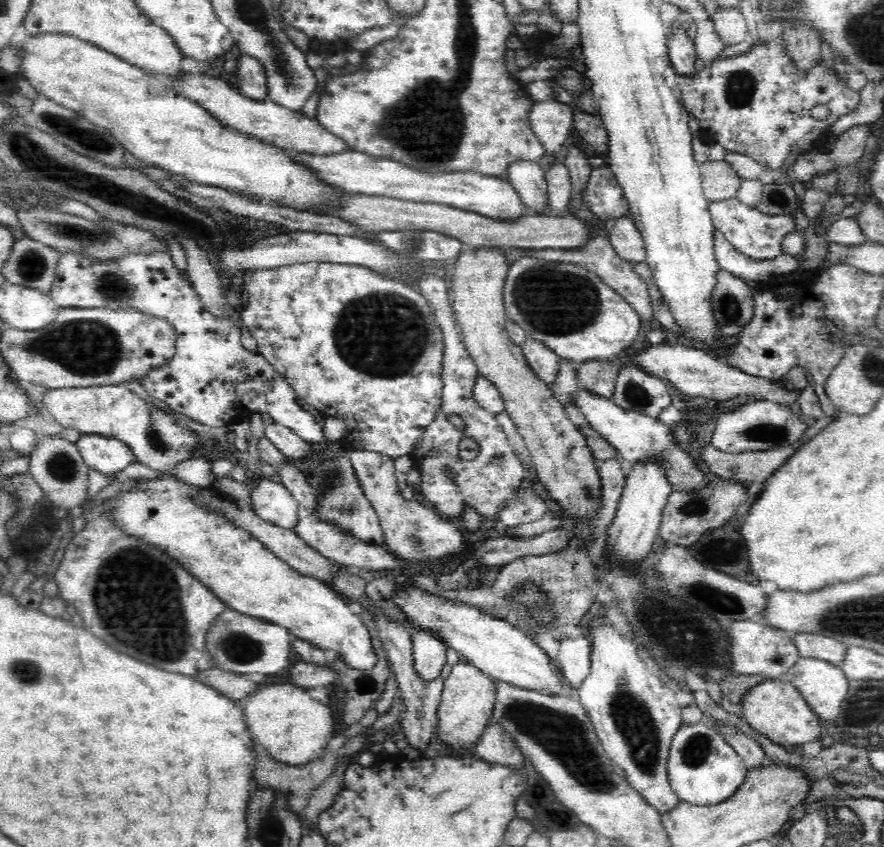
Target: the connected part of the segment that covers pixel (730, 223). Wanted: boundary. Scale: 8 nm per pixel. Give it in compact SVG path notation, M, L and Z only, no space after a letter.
M736 199L714 201L709 211L715 231L719 231L740 253L752 260L768 260L782 253L782 239L786 234L798 232L794 213L772 216L760 212L756 207L748 206Z

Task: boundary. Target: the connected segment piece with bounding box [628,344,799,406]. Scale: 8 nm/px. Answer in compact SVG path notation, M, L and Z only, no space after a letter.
M680 344L676 345L652 345L640 356L634 356L628 360L630 364L638 364L634 369L642 369L647 377L656 377L659 380L670 380L677 390L691 397L703 396L704 398L730 400L738 396L759 398L760 401L785 403L786 406L794 404L798 399L799 391L792 391L779 381L762 377L752 377L742 373L736 368L722 364L722 361L714 360L714 357L703 353L702 350L694 350Z

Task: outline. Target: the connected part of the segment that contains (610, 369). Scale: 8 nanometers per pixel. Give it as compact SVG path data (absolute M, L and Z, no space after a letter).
M590 360L579 364L576 370L577 379L586 392L594 393L594 396L606 397L607 400L612 399L619 376L618 367L606 362Z

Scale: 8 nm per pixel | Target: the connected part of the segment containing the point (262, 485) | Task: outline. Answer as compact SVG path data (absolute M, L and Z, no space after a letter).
M262 479L250 492L249 500L258 517L285 529L295 528L300 506L282 483Z

